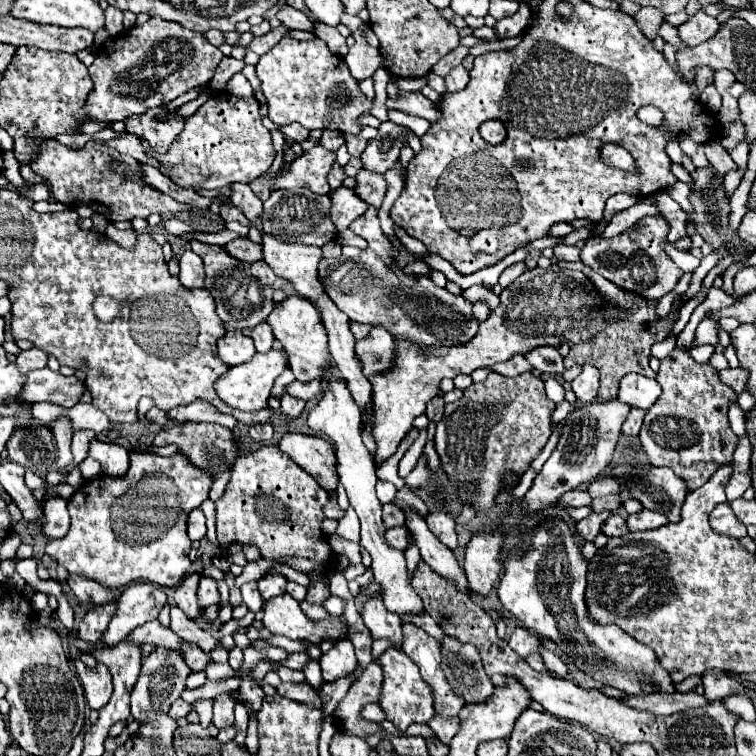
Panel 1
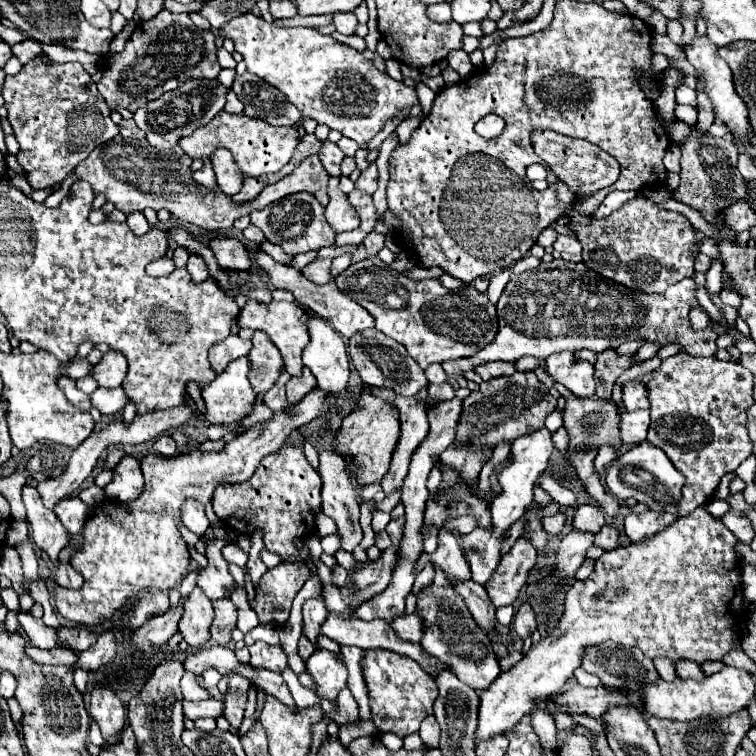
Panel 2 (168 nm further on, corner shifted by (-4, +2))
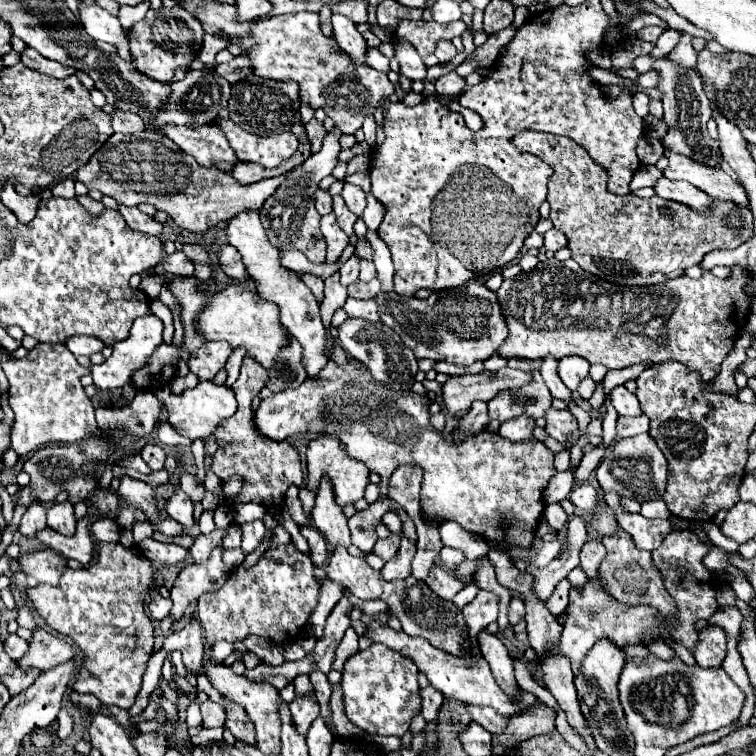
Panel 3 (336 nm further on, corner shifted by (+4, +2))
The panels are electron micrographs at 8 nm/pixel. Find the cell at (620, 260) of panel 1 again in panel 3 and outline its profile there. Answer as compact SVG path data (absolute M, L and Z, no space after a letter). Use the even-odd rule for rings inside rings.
M525 130L513 138L513 144L519 150L531 152L541 160L547 160L555 174L549 178L549 194L547 202L551 204L551 220L555 228L559 228L567 236L567 248L571 250L571 258L587 272L611 280L621 286L653 286L661 284L669 278L683 276L685 268L695 266L703 260L703 256L711 250L733 250L747 242L753 236L753 214L747 206L737 206L735 202L715 200L715 212L711 216L699 216L685 204L673 200L661 200L659 196L637 198L637 196L617 196L607 190L607 172L597 166L589 154L575 144L571 138L531 132Z

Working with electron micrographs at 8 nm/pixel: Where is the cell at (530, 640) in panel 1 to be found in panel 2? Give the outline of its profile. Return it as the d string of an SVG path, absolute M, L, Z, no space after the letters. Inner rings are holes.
M523 604L523 606L519 608L519 612L515 614L513 630L517 632L517 636L519 636L521 640L525 640L525 638L529 638L529 636L535 632L535 628L537 628L535 614L533 614L533 610L531 610L529 604Z

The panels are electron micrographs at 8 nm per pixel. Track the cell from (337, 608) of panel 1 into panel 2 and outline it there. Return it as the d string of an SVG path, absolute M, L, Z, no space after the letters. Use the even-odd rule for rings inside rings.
M323 596L305 600L305 604L303 604L303 634L313 642L315 648L317 648L319 626L325 622L327 616L329 616L329 610L325 606L325 598Z

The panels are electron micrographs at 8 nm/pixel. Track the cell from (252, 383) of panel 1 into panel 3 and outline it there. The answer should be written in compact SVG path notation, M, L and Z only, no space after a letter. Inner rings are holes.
M199 382L193 390L183 390L181 394L173 394L169 388L161 388L161 390L155 390L155 396L159 396L159 400L163 400L163 406L167 410L167 422L181 436L187 436L191 440L211 436L215 432L215 428L219 426L219 422L233 416L235 408L237 408L233 390L225 384L215 386L213 382Z

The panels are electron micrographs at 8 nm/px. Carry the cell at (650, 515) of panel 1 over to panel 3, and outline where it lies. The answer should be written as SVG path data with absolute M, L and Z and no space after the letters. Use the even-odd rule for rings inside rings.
M605 492L603 494L603 500L615 508L617 512L617 518L619 518L619 526L633 538L633 544L639 548L639 550L649 550L653 552L655 548L659 548L659 544L663 542L663 538L673 530L673 522L671 520L649 520L649 518L643 518L641 514L631 514L631 512L625 512L619 504L619 494L611 494L611 492Z

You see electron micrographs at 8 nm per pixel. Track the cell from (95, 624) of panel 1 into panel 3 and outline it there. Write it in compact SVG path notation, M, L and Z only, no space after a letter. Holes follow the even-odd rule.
M35 630L27 642L29 650L25 652L23 660L17 662L17 666L23 670L35 668L39 672L45 672L73 658L73 646L45 630Z

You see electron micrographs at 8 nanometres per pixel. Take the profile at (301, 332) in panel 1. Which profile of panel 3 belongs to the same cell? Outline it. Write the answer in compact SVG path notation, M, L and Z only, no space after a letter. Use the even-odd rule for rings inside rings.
M229 284L215 292L203 312L197 316L197 330L205 340L225 340L231 350L245 348L245 356L251 356L265 368L275 364L277 352L287 344L287 330L279 322L279 308L271 302L259 300L257 294L241 284Z

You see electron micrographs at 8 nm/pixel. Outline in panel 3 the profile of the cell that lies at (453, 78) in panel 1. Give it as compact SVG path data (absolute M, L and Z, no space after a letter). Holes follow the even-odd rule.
M439 40L439 42L437 42L435 56L437 56L439 60L451 60L455 54L457 54L457 50L455 50L455 46L453 46L449 40Z

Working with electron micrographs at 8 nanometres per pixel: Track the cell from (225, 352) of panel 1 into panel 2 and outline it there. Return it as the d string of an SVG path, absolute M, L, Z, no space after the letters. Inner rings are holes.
M231 334L225 340L221 340L215 346L211 346L211 350L209 350L209 362L215 368L215 372L219 374L219 372L223 372L223 368L229 362L233 362L233 360L237 360L241 356L247 356L249 350L251 350L251 346L253 346L251 340L243 340L237 334Z

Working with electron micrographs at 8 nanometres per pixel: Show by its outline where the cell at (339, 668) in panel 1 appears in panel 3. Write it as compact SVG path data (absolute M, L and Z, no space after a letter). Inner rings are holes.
M305 696L305 698L295 698L289 704L291 710L291 722L295 724L295 728L299 728L299 732L303 732L303 736L307 736L307 730L311 726L311 722L319 716L319 702L315 696Z

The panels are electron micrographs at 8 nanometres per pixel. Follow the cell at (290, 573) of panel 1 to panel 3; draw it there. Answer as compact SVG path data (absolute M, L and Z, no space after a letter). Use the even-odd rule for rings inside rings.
M435 566L433 570L431 570L431 574L427 576L427 586L439 596L439 598L443 598L443 600L453 600L453 596L463 588L463 582L461 580L457 580L451 572L447 572L447 570L443 570L441 566Z

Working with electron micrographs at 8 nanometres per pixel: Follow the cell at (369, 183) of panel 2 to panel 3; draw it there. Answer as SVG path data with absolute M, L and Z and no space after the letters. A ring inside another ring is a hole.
M345 182L345 188L343 188L341 196L343 196L347 208L349 208L355 216L361 216L361 214L363 214L367 202L365 202L365 192L363 192L359 186L353 186L353 184Z

